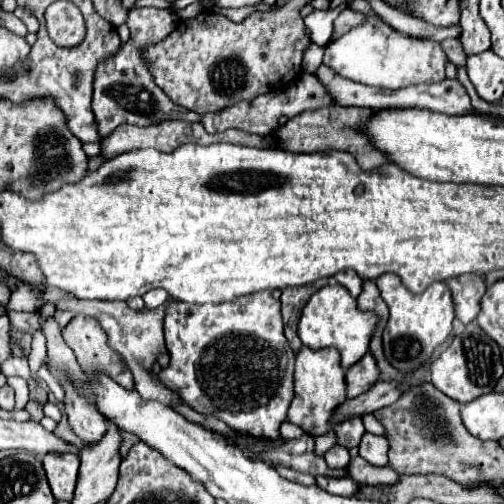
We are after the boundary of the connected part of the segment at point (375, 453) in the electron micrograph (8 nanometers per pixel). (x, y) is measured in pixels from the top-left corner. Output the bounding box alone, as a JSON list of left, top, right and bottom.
[358,434,386,466]

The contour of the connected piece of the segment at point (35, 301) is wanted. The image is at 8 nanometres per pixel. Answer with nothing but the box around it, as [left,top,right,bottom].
[6,282,40,312]

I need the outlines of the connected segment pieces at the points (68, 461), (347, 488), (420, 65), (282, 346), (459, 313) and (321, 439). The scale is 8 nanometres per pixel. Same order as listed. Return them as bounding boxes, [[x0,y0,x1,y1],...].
[[42,454,80,502],[316,476,358,496],[324,18,446,90],[160,292,294,438],[448,274,486,324],[314,430,336,456]]

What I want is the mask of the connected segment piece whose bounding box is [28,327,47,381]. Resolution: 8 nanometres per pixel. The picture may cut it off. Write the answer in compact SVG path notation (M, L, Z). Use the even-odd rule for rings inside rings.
M39 327L32 337L31 352L28 357L28 364L32 372L32 377L36 381L39 380L37 377L37 371L43 365L46 355L46 339L42 333L42 328Z

